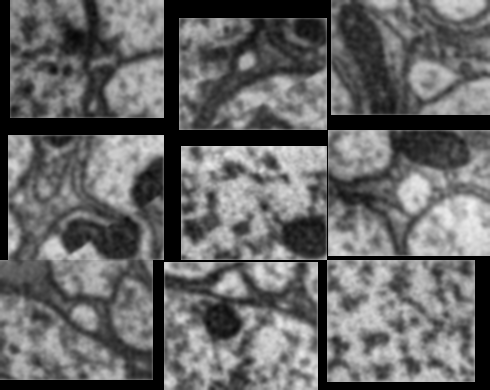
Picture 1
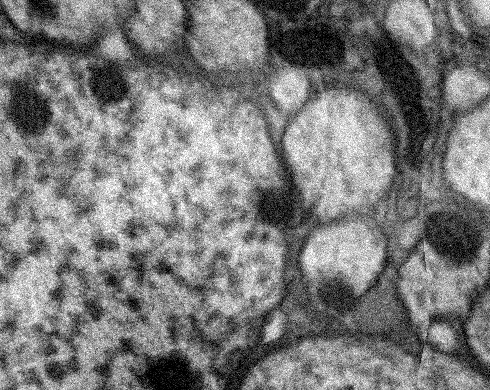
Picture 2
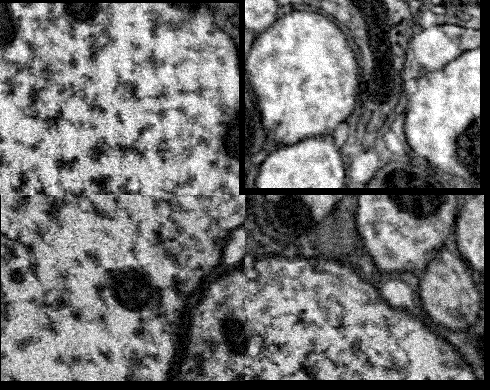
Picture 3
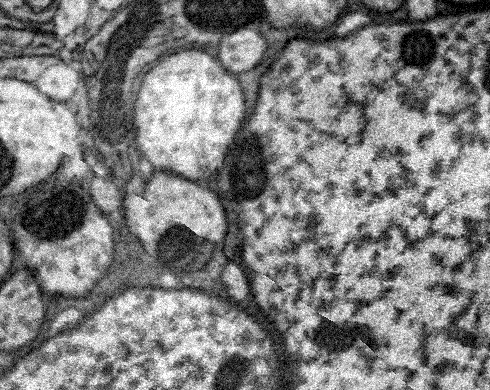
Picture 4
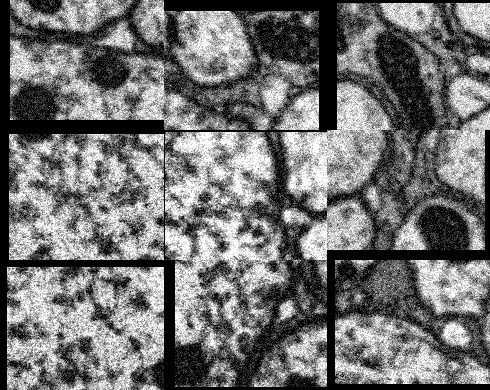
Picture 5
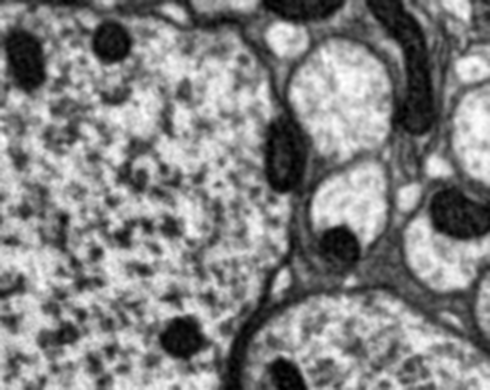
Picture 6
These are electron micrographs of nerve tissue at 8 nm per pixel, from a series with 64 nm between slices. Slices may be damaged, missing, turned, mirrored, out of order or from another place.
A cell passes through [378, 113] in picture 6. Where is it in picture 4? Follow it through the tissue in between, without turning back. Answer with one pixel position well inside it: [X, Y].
[187, 109]

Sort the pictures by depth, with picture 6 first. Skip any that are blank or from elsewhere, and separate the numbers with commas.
6, 4, 3, 2, 1, 5

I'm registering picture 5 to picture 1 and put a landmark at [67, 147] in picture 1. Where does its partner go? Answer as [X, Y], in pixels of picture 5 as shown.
[416, 132]

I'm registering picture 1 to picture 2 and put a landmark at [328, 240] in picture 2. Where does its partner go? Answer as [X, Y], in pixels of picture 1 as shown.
[132, 70]

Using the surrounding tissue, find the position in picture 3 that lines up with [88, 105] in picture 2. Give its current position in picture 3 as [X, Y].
[59, 26]

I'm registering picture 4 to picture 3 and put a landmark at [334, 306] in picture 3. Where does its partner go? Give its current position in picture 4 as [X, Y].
[129, 339]

